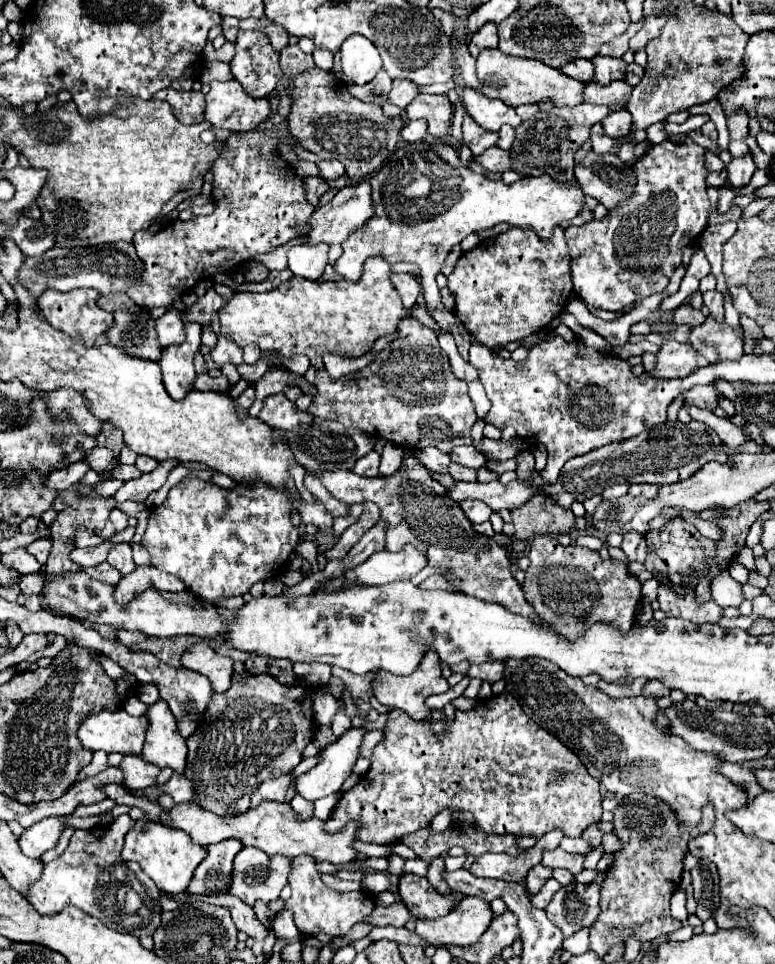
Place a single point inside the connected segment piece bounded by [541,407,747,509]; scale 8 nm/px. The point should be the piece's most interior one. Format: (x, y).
(670, 452)

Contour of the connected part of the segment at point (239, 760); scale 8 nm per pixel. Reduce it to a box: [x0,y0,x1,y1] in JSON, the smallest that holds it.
[185,673,313,815]

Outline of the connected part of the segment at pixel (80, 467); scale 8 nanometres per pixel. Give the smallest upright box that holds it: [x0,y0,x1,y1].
[45,461,89,491]

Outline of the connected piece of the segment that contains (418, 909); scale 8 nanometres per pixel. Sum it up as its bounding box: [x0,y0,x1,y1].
[399,875,459,919]

